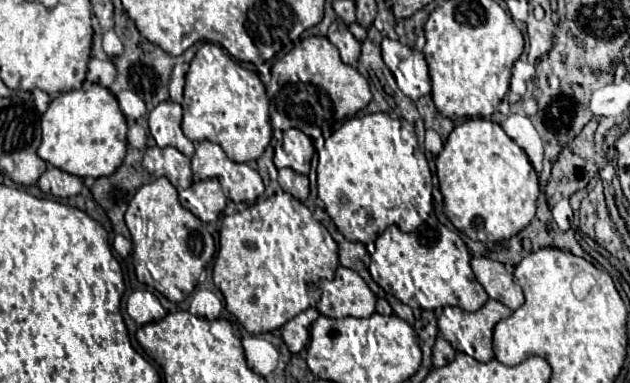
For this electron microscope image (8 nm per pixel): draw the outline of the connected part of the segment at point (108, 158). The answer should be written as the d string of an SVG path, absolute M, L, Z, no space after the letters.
M83 83L81 89L61 93L51 101L49 109L41 117L43 139L37 155L57 169L63 169L77 177L109 177L121 165L127 149L127 123L119 111L117 99L109 89Z

